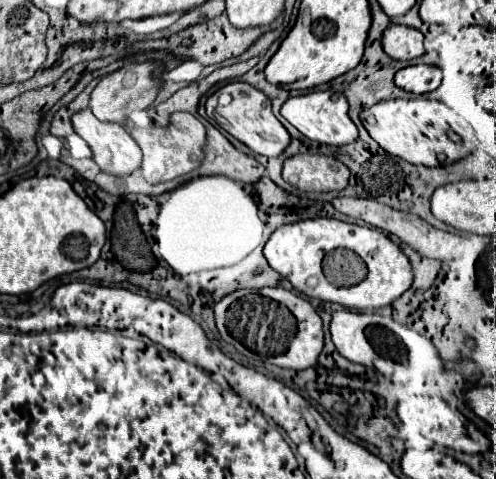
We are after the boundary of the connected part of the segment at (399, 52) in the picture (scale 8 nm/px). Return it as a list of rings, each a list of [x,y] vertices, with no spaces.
[[[391,23],[383,31],[383,49],[391,59],[397,61],[409,61],[421,57],[425,53],[423,35],[417,29]]]

